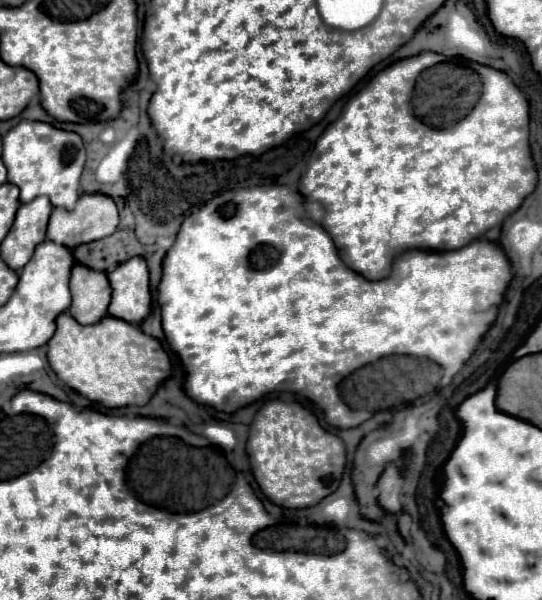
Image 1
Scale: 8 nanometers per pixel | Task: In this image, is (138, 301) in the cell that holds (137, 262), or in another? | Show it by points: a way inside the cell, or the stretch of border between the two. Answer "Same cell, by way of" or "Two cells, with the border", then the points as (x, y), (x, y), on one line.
Same cell, by way of (143, 282)

